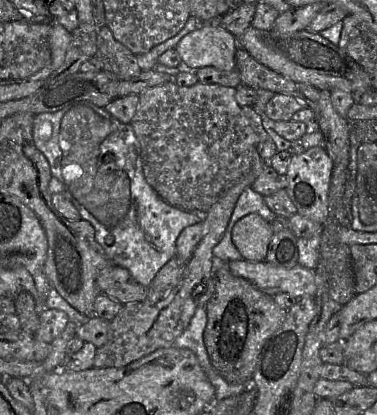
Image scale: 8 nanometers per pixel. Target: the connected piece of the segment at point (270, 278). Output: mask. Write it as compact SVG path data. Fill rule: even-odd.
M231 260L227 264L234 276L248 280L261 292L271 296L288 293L298 298L314 297L317 291L315 270L299 264L290 269L265 261Z

